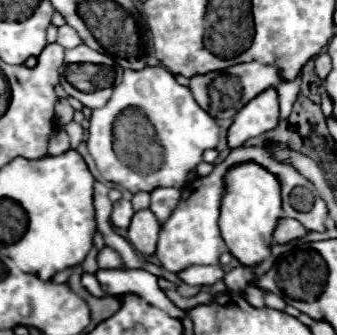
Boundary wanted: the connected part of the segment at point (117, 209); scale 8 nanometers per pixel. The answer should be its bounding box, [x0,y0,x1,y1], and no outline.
[110,198,134,230]

